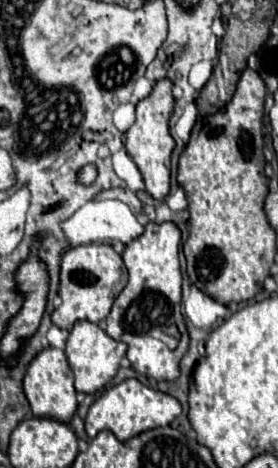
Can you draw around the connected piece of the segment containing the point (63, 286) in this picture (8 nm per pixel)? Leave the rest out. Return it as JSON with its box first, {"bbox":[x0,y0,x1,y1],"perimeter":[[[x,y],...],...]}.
{"bbox":[52,244,124,330],"perimeter":[[[84,244],[66,250],[62,254],[60,290],[58,290],[62,304],[52,314],[52,322],[62,330],[70,330],[78,320],[88,320],[94,324],[106,320],[114,304],[114,296],[122,286],[122,280],[124,280],[122,256],[116,254],[110,244]]]}

